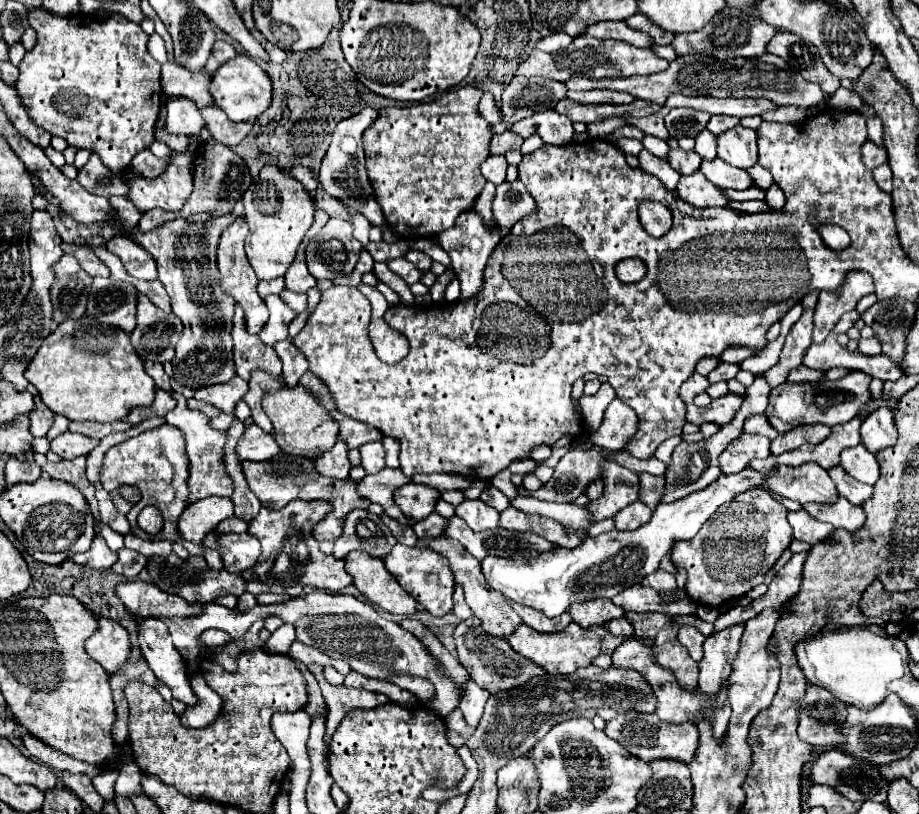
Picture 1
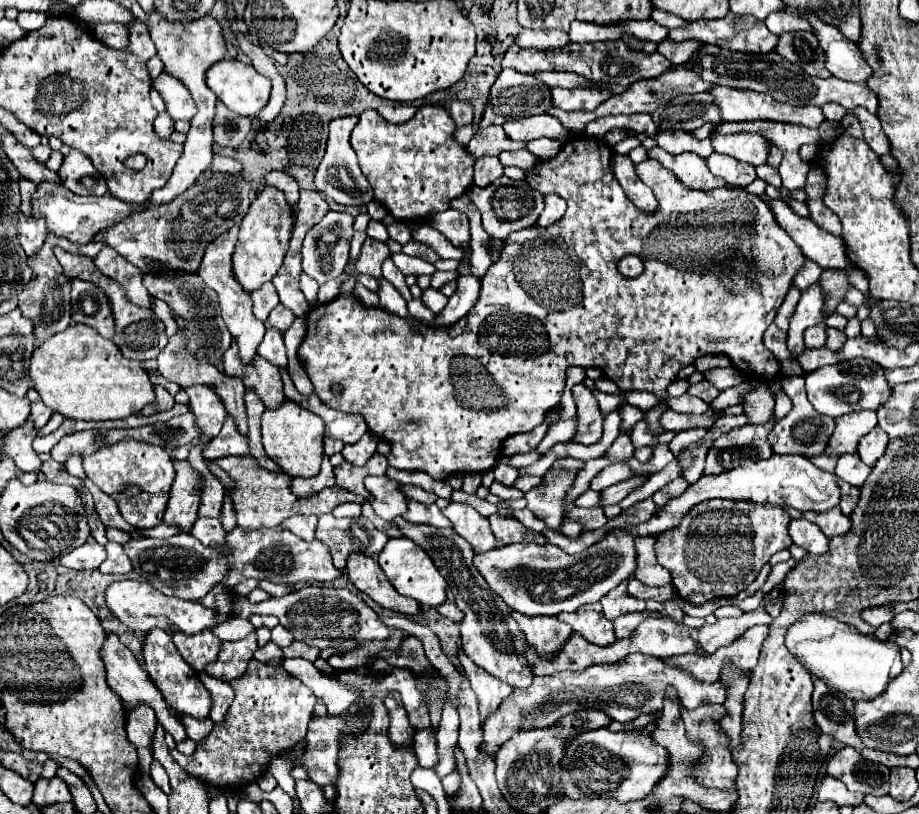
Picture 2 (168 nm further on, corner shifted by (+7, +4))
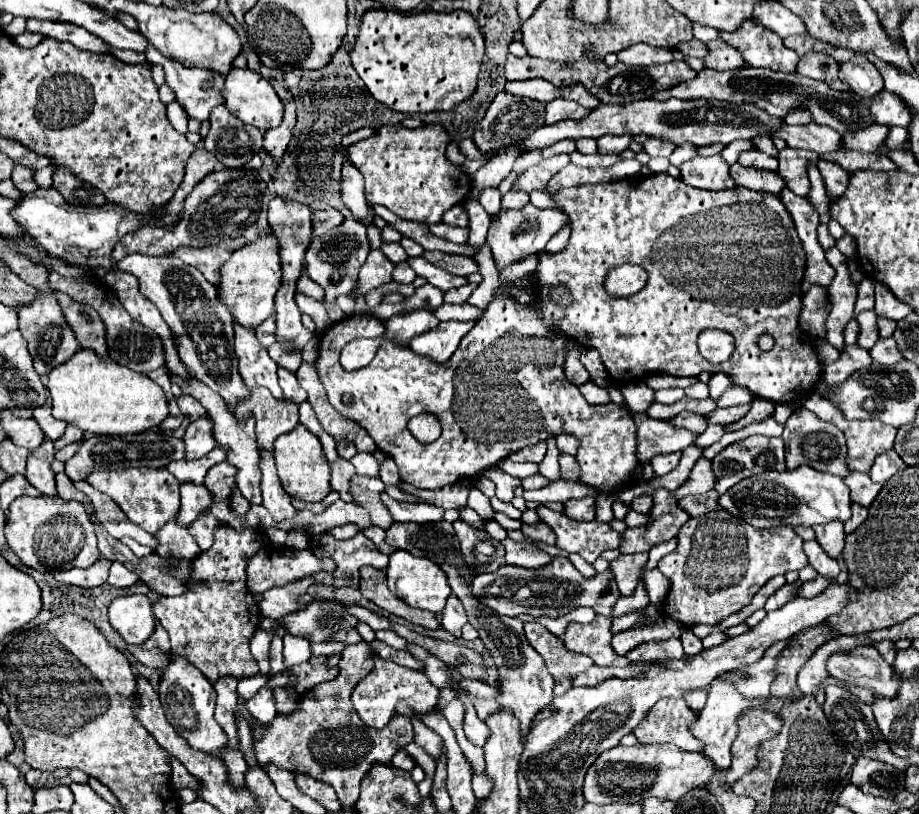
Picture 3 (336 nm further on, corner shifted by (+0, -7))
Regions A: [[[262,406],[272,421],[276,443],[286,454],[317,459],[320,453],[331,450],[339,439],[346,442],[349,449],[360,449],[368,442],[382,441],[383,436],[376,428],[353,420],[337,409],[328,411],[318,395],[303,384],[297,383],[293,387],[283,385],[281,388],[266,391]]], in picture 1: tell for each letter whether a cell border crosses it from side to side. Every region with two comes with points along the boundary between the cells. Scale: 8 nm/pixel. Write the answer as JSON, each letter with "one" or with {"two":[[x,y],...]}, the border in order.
{"A":{"two":[[330,412],[338,425],[339,438]]}}

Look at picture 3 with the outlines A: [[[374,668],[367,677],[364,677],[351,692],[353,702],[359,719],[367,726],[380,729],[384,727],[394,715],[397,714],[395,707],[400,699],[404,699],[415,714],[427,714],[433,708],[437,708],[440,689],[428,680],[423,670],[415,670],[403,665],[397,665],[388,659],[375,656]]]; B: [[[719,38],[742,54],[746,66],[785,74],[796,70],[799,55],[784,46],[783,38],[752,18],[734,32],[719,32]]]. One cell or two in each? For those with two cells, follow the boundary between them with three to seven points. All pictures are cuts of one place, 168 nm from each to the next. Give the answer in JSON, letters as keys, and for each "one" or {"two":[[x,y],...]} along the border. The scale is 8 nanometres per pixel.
{"A":"one","B":"one"}

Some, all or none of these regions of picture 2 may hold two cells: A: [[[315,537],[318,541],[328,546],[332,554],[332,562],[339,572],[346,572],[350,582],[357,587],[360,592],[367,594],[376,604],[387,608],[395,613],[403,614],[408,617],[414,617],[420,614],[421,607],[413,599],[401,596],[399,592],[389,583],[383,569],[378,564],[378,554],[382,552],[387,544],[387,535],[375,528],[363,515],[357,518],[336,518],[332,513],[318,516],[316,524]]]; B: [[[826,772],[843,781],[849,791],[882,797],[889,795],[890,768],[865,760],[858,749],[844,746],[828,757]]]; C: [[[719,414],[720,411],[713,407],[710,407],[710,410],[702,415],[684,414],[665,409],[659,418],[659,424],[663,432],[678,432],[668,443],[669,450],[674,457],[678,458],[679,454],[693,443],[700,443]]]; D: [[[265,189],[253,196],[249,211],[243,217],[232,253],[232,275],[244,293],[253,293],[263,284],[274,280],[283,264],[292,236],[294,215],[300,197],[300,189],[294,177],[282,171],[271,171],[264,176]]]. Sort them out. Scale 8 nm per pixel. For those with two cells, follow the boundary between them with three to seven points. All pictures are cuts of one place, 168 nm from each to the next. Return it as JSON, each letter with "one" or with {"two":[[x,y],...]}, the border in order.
{"A":{"two":[[376,558],[352,552],[346,559],[345,571]]},"B":"one","C":{"two":[[707,429],[691,427],[678,433]]},"D":{"two":[[265,187],[271,186],[280,191],[283,194],[287,207],[294,214]]}}

